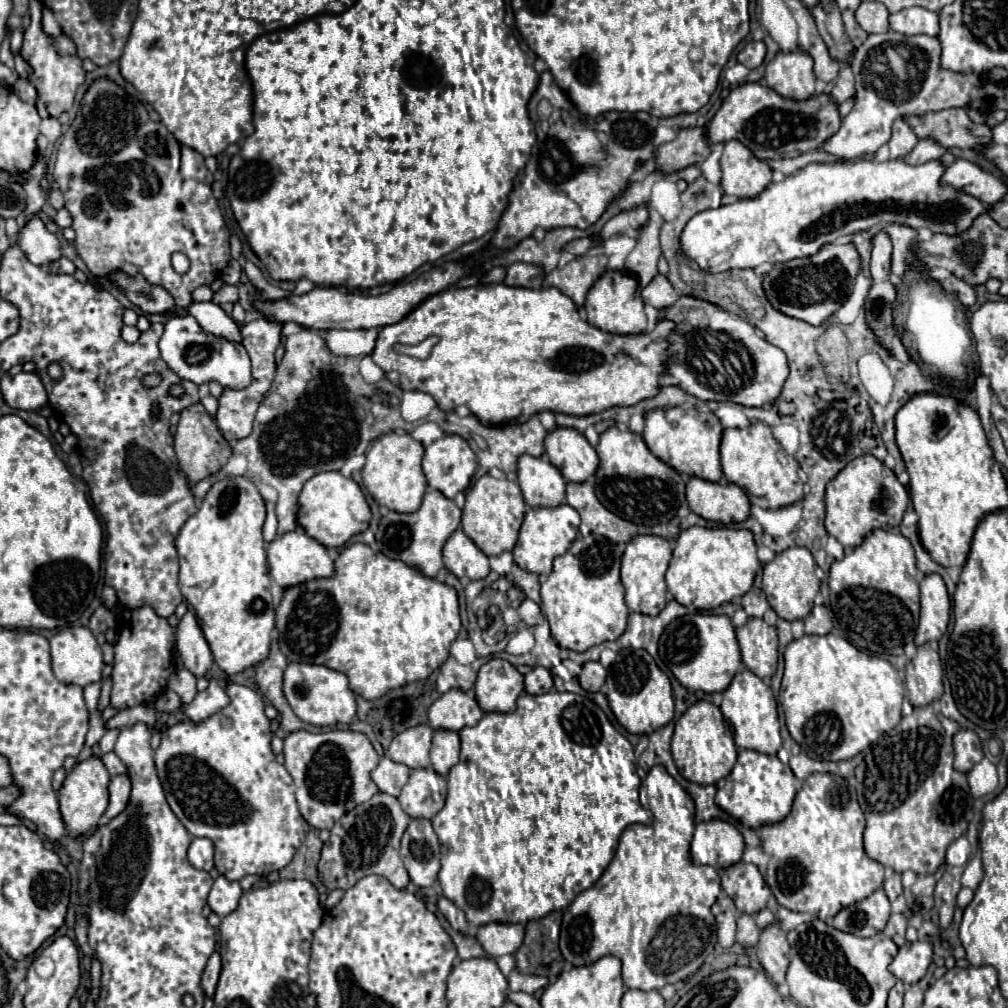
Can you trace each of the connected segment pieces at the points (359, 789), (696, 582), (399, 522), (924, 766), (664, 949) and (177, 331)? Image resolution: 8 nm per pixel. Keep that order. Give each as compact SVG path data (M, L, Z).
M305 730L291 732L285 738L283 756L285 756L285 768L297 786L299 812L313 828L319 830L333 828L335 820L339 820L345 812L349 812L357 804L367 802L373 794L379 792L371 780L371 770L379 764L379 756L365 734L351 732L351 730L331 730L331 732L317 732L317 734Z
M691 526L683 530L675 542L673 558L665 574L667 590L689 610L711 610L749 592L759 566L757 546L749 530Z
M429 490L423 496L423 504L417 512L413 514L389 512L387 516L381 518L379 530L375 534L377 540L375 546L381 554L389 556L391 560L401 560L411 568L417 568L421 574L435 578L443 568L443 558L441 558L443 544L459 528L459 524L461 524L461 510L455 506L455 502L445 498L437 490Z
M917 728L881 738L865 756L863 780L857 784L857 796L867 826L863 834L865 854L895 872L913 870L919 876L935 874L945 862L947 846L967 832L973 820L973 796L967 776L953 768L953 746L949 736L941 736L931 728Z
M655 766L649 770L647 778L643 780L641 784L641 802L645 802L645 808L653 812L653 822L651 826L643 826L643 824L633 824L629 826L621 838L619 838L619 846L615 850L615 856L611 860L611 864L607 866L607 870L603 872L603 876L591 886L587 888L585 892L581 892L573 902L571 906L563 912L563 924L561 924L561 936L559 936L559 948L561 948L561 954L563 958L571 964L571 966L589 966L593 962L597 962L599 958L603 956L617 956L621 960L621 978L623 978L623 984L631 990L659 990L663 988L665 984L675 984L683 978L687 978L689 974L693 974L703 962L705 958L713 952L715 944L717 944L717 934L715 934L715 918L711 914L711 906L713 902L719 898L721 894L721 884L719 884L719 876L717 876L717 870L713 866L695 866L691 862L691 856L689 856L689 844L691 844L691 838L693 838L693 830L695 830L695 822L693 822L693 816L695 816L695 804L693 800L689 798L689 794L667 774L667 770L663 766Z
M175 316L165 324L165 332L159 340L161 358L167 366L183 380L191 380L195 384L209 384L217 380L223 388L243 390L251 384L251 360L243 348L243 344L225 340L223 336L207 334L193 316Z

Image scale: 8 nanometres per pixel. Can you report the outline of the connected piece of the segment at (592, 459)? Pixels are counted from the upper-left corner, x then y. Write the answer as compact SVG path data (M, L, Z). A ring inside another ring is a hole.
M555 428L549 432L545 448L549 460L567 482L587 482L599 466L595 448L573 428Z

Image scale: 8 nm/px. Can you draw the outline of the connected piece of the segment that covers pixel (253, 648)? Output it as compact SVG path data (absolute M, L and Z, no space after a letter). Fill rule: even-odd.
M229 476L223 478L219 484L211 486L199 510L181 526L175 538L175 548L181 566L181 594L185 602L195 610L195 616L201 622L201 630L213 652L213 658L227 676L253 668L261 664L265 656L269 656L271 632L275 628L275 608L271 604L271 576L263 550L263 522L265 504L255 484L243 476Z

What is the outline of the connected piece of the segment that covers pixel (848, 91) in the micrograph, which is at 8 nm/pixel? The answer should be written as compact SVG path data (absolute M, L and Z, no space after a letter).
M843 64L841 66L841 70L839 70L839 76L837 76L837 80L835 80L835 86L833 86L833 90L831 90L831 100L833 100L833 104L843 104L847 98L851 98L853 96L853 90L855 90L855 82L853 82L853 74L851 74L851 68L847 66L847 64Z

